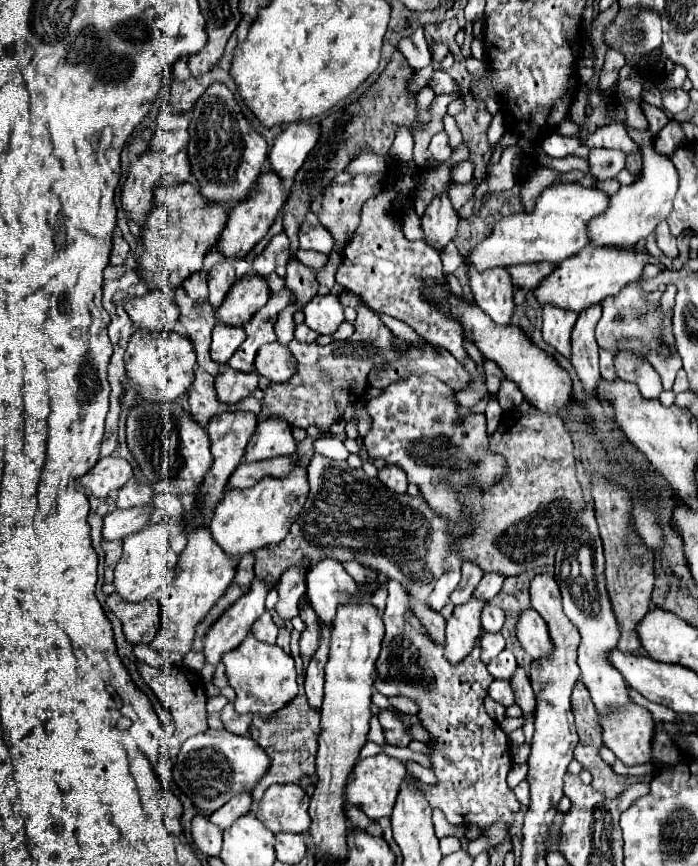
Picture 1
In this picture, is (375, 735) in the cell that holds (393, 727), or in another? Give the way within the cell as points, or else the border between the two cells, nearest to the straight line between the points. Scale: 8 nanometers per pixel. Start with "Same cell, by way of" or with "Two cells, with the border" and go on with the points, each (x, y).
Two cells, with the border (378, 716), (379, 721), (383, 727), (385, 743)

